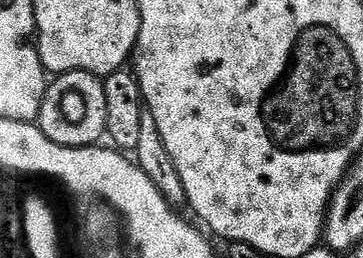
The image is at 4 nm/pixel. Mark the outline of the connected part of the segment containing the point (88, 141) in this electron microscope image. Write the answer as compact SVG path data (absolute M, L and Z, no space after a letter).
M81 70L53 77L44 91L38 125L46 137L63 146L97 145L108 129L103 81Z

